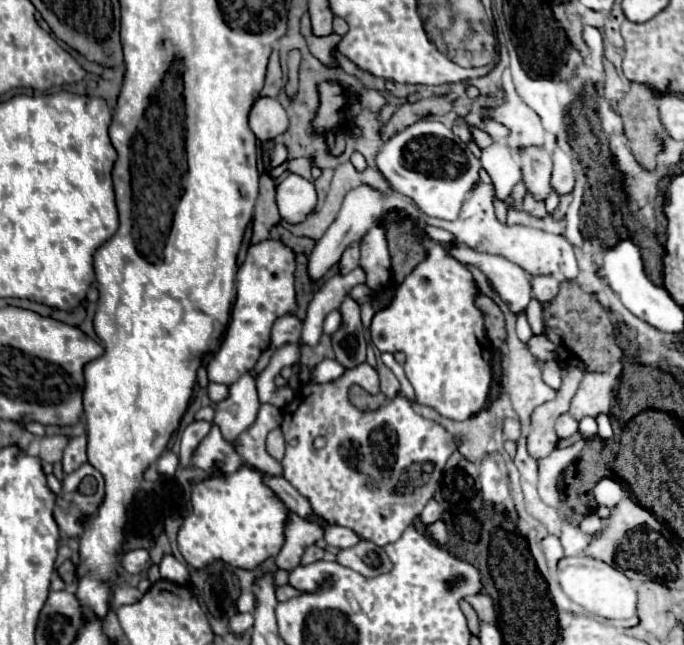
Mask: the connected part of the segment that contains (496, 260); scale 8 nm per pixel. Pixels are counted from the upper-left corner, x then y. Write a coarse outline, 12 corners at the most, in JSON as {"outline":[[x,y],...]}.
{"outline":[[451,248],[461,264],[475,264],[495,284],[515,316],[527,312],[531,282],[503,256]]}

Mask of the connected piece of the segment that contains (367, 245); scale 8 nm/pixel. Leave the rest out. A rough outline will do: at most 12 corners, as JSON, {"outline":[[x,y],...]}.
{"outline":[[371,230],[361,242],[361,268],[369,288],[391,276],[385,232]]}

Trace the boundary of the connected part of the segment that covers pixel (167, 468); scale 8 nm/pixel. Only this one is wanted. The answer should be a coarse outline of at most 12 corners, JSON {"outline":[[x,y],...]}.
{"outline":[[167,450],[155,464],[161,474],[175,474],[179,456]]}

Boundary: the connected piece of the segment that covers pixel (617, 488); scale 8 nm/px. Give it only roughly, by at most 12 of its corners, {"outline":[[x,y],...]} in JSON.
{"outline":[[603,478],[595,486],[595,500],[613,508],[625,496],[615,478]]}

